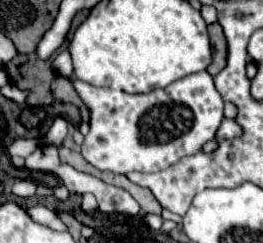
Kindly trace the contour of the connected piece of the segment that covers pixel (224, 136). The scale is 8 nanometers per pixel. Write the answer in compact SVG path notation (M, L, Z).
M223 120L221 126L219 126L219 134L215 136L217 142L223 142L223 140L229 140L229 138L237 138L243 134L243 128L235 122L235 120Z

